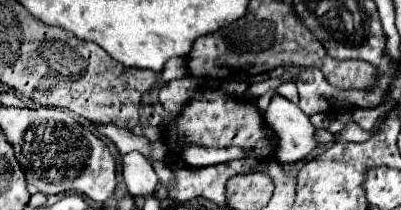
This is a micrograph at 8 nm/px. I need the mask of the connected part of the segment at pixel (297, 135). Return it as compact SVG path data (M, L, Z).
M277 92L271 96L265 122L279 136L279 148L275 156L283 164L303 160L317 146L317 140L313 138L315 126L309 122L309 116Z

